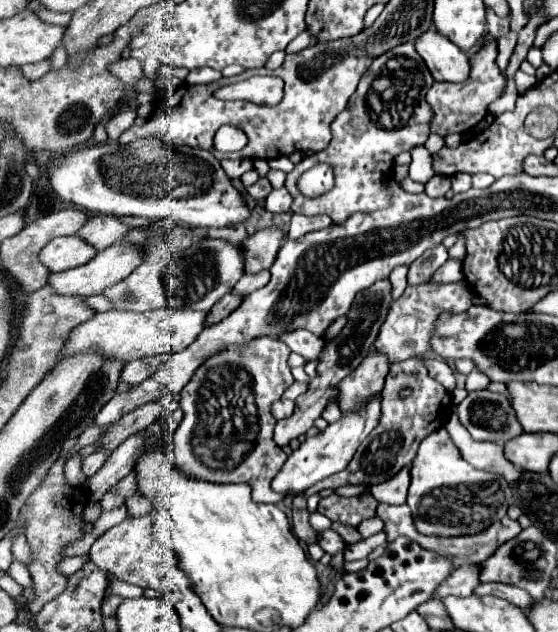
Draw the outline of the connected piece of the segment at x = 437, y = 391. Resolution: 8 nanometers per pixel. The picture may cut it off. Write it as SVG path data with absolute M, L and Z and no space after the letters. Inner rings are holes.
M420 356L391 364L382 390L380 422L368 434L368 438L360 444L348 468L338 474L340 480L344 482L330 482L332 478L326 478L324 482L318 482L316 486L312 486L312 490L306 490L304 496L308 498L324 488L340 488L344 484L372 486L372 484L386 482L388 478L398 474L404 466L412 464L422 438L426 438L432 430L446 424L446 420L450 418L450 408L452 408L452 394L444 386L440 386L434 378L428 376L428 370ZM406 388L410 388L412 394L406 398L400 398L400 392Z

